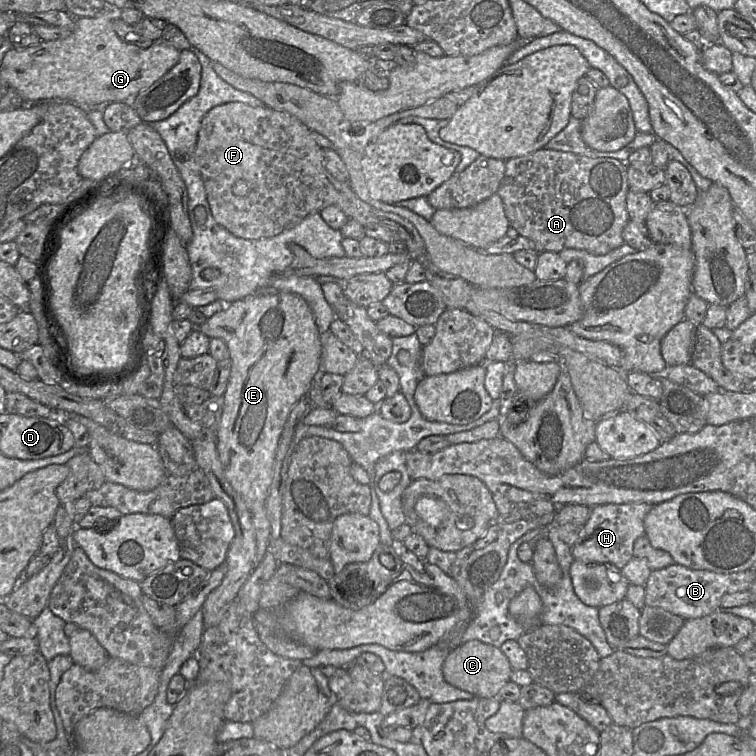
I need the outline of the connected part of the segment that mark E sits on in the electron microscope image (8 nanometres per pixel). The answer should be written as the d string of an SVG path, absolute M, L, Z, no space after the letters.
M279 291L278 293L272 295L250 295L231 304L226 304L225 309L215 313L202 325L193 326L193 330L199 330L203 334L207 335L210 339L222 339L229 349L229 358L232 361L232 367L227 389L223 395L224 406L218 430L217 451L224 467L226 479L231 484L233 489L240 495L251 513L252 511L262 511L263 508L266 508L266 500L274 475L276 451L287 418L297 402L302 398L303 395L307 393L307 390L312 380L316 378L316 375L323 374L320 368L321 335L316 326L314 316L309 305L301 296L290 292Z

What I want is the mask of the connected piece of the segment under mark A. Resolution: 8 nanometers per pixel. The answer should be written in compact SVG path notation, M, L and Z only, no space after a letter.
M547 147L506 160L505 174L497 190L511 227L536 242L540 252L559 253L566 248L604 255L624 244L622 232L630 220L626 208L629 192L627 163L615 158L591 158Z

